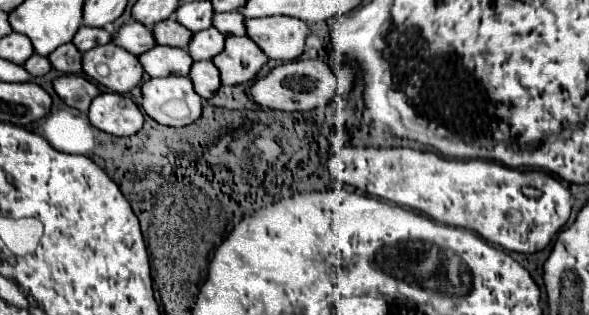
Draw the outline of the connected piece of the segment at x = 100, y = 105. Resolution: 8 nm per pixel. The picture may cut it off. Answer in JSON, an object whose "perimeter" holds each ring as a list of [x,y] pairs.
{"perimeter":[[[105,92],[91,102],[89,120],[113,136],[133,136],[143,128],[145,116],[129,96]]]}

